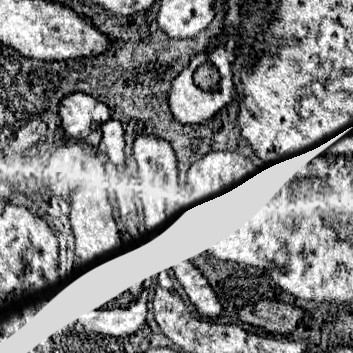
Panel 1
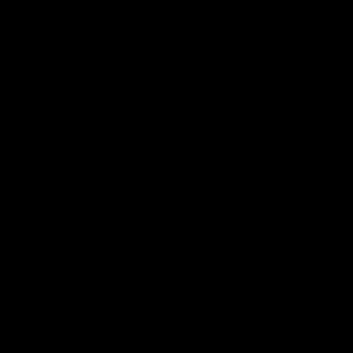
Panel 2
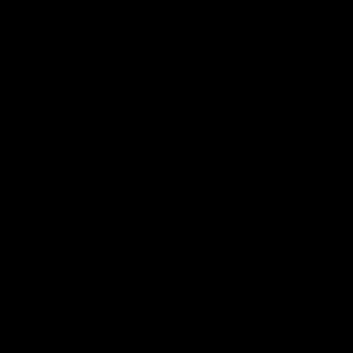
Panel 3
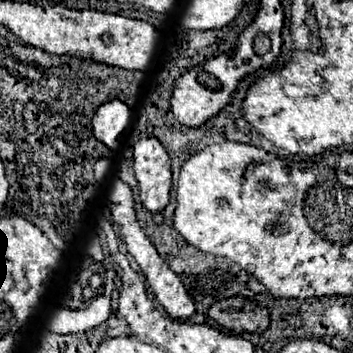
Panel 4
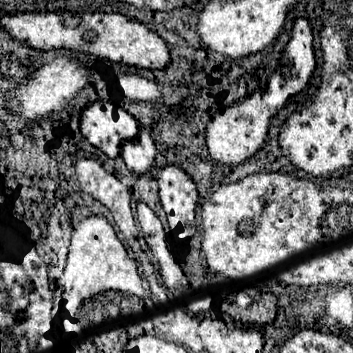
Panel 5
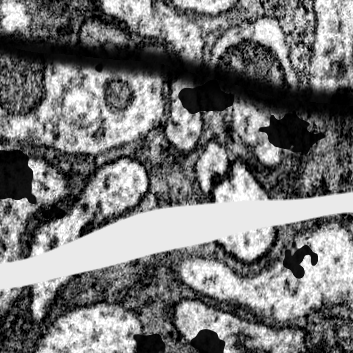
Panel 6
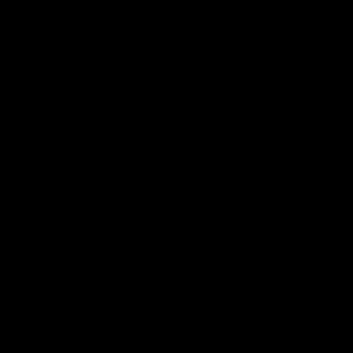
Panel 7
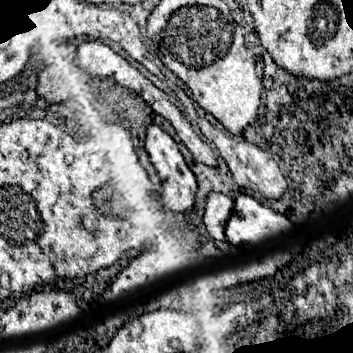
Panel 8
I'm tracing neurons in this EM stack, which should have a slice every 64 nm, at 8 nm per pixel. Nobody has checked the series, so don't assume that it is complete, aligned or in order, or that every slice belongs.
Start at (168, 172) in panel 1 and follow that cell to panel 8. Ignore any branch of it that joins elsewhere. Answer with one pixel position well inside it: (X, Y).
(179, 189)

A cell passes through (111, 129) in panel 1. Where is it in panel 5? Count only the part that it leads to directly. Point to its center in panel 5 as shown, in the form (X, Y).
(139, 155)

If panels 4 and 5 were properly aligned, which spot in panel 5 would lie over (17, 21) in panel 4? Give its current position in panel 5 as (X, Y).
(5, 24)

